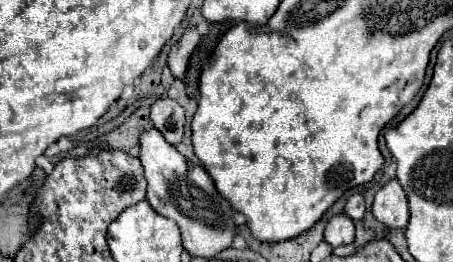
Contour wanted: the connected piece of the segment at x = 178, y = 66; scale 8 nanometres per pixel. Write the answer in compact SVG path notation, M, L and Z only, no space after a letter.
M189 26L185 30L185 34L181 36L181 40L171 48L167 62L169 62L169 68L171 68L175 78L183 78L187 62L189 62L189 56L195 50L195 46L199 44L199 38L201 38L201 34L197 32L197 28Z

